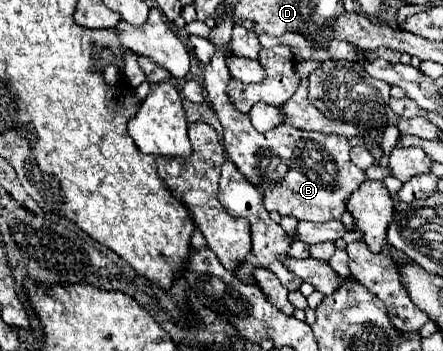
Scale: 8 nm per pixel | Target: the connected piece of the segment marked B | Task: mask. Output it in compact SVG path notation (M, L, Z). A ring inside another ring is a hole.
M223 16L219 20L219 24L213 28L209 40L217 46L217 54L213 56L213 60L205 66L205 88L209 94L209 102L223 126L223 146L227 152L227 158L239 168L239 172L251 182L255 184L261 192L263 192L263 204L265 210L269 212L279 212L281 216L293 216L295 220L307 220L307 222L319 222L325 224L329 220L341 218L341 214L345 212L345 202L347 198L367 180L365 172L359 170L351 160L349 160L349 142L345 136L337 136L337 134L317 134L317 132L305 132L305 130L297 130L291 126L277 126L269 132L257 132L247 114L239 112L233 108L233 104L229 102L225 88L227 88L231 74L229 68L225 66L225 52L229 50L229 42L231 42L231 28L233 28L233 20L231 16ZM263 158L269 158L269 164L259 164L263 162Z

